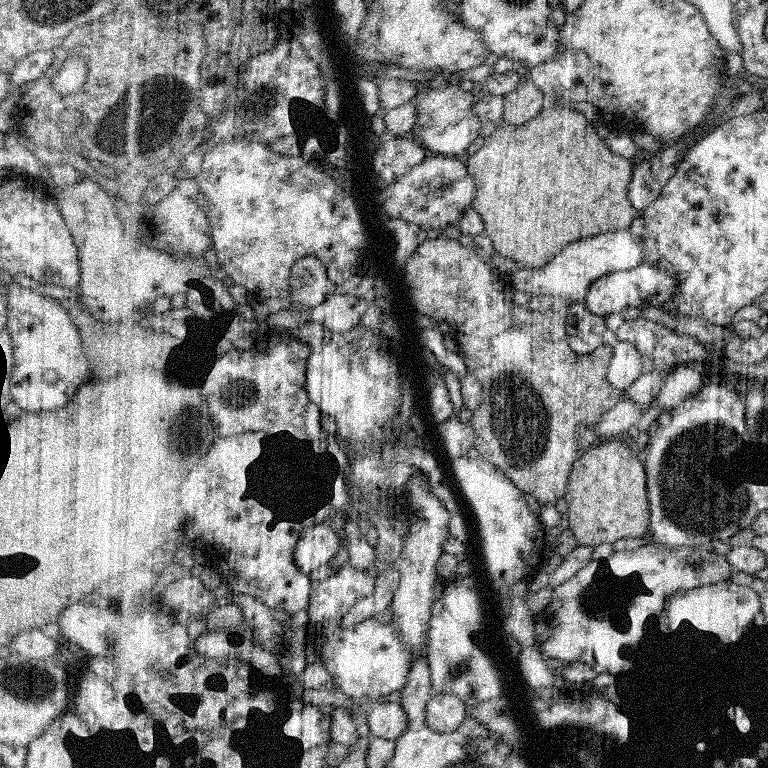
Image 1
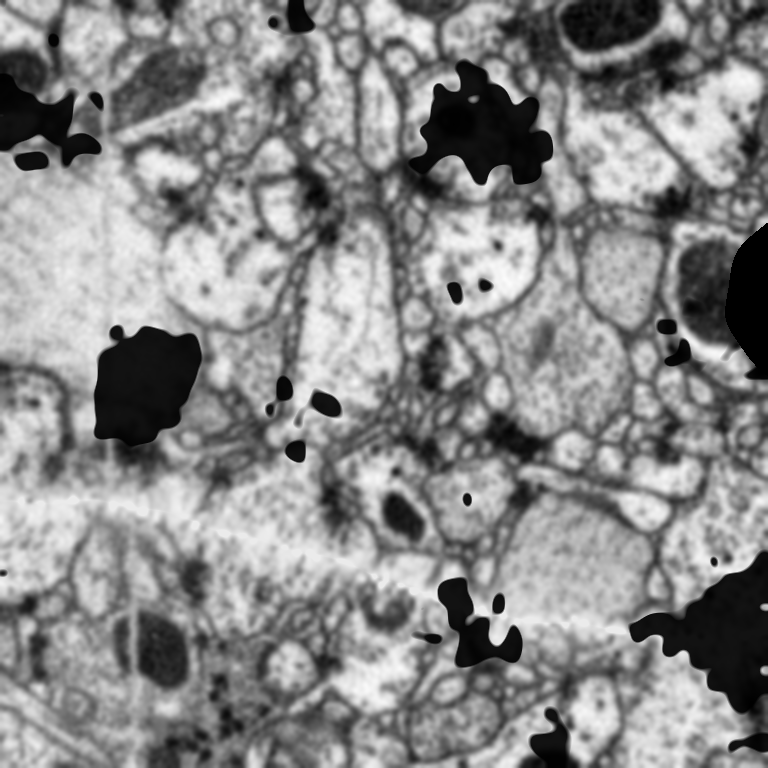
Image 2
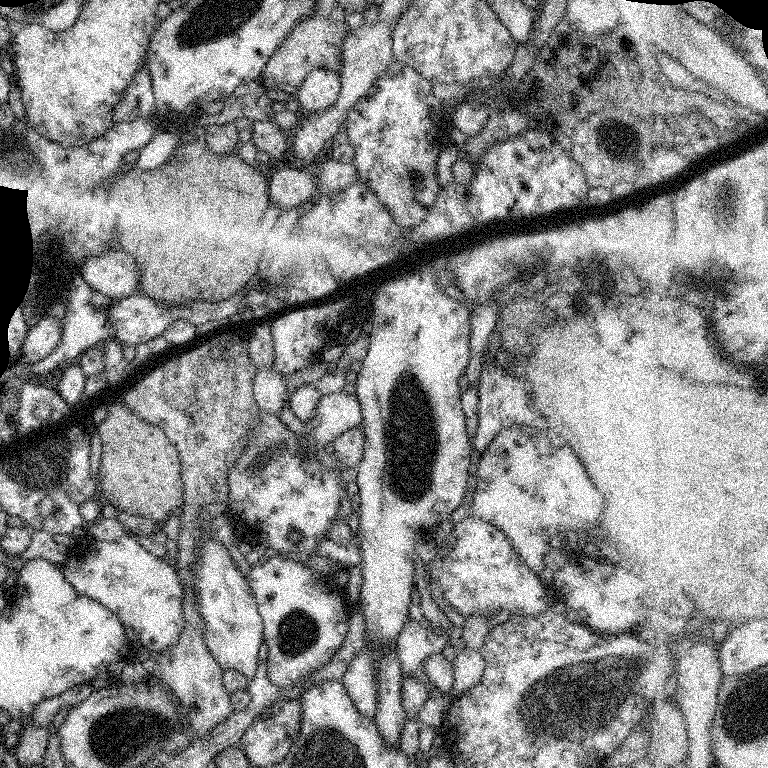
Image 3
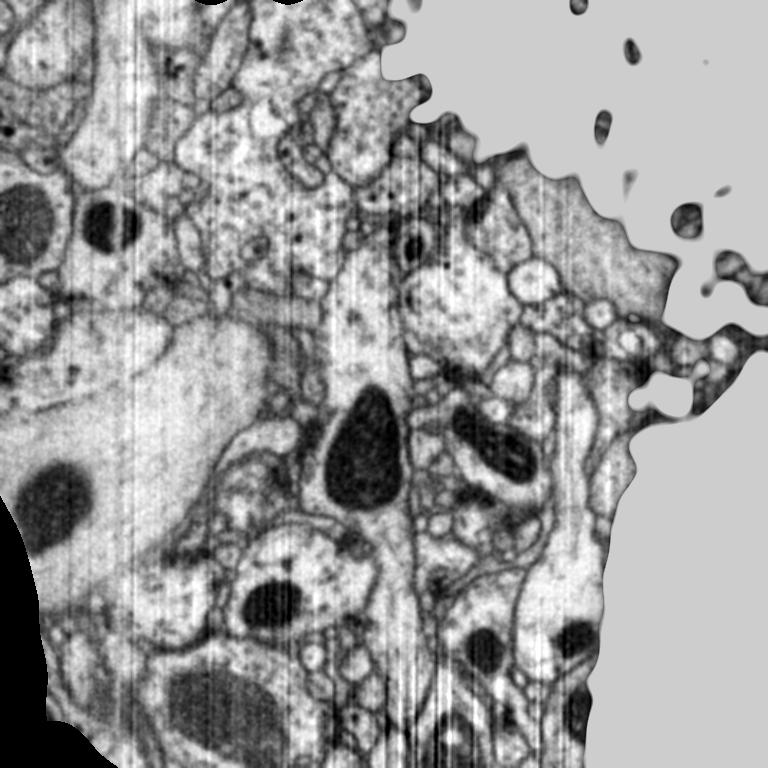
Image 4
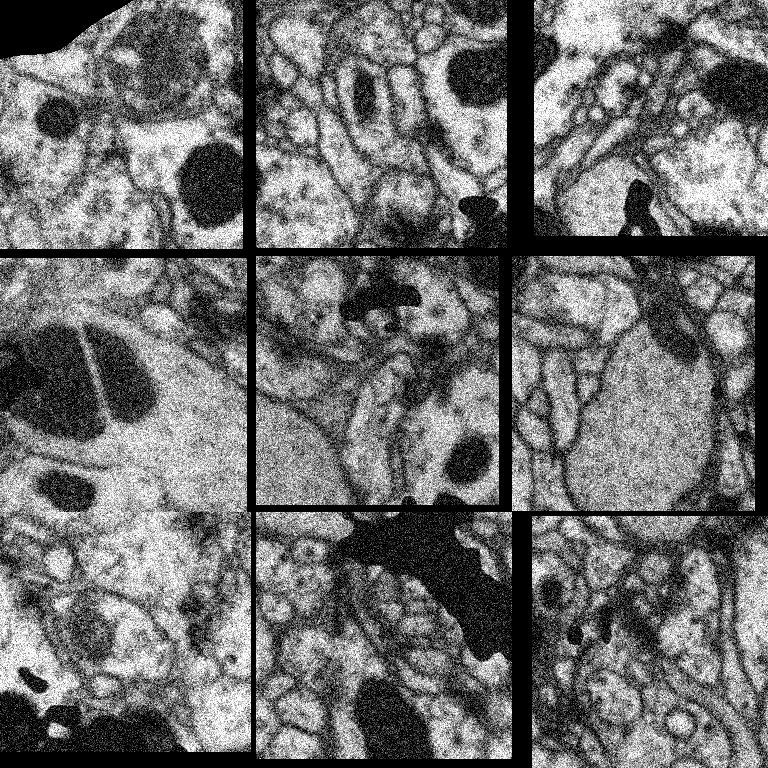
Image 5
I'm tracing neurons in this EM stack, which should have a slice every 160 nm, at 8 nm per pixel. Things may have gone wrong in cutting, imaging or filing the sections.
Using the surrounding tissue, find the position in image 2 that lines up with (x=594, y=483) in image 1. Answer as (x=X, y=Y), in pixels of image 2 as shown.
(x=603, y=285)

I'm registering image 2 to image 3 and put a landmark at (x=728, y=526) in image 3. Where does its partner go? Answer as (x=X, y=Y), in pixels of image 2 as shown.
(x=36, y=237)

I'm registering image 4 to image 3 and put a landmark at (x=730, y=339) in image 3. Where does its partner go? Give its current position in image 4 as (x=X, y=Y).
(x=45, y=347)

